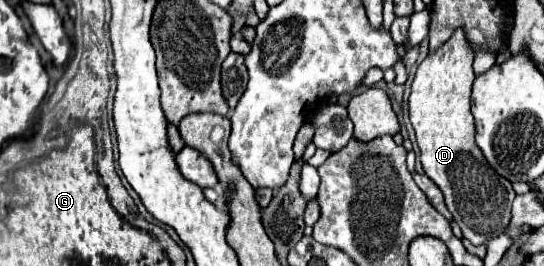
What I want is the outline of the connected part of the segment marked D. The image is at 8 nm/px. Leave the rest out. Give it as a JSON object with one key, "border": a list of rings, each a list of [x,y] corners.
{"border":[[[457,29],[445,45],[417,67],[409,95],[409,117],[427,177],[445,195],[445,205],[461,227],[463,237],[473,245],[481,245],[507,229],[515,191],[505,177],[493,171],[475,143],[475,125],[469,111],[471,85],[475,81],[471,63],[473,51],[469,49],[463,29]]]}

